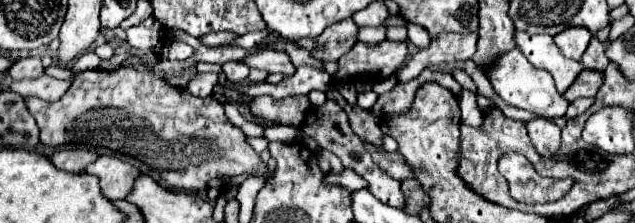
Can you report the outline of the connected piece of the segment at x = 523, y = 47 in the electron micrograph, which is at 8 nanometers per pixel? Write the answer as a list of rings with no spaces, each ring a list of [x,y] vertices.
[[[514,33],[518,49],[526,55],[526,59],[538,67],[552,73],[556,81],[556,89],[564,93],[576,77],[582,73],[582,63],[576,59],[566,59],[562,51],[556,47],[550,35],[528,35],[528,33]]]

